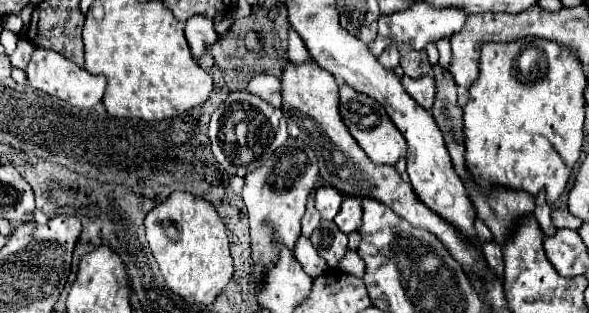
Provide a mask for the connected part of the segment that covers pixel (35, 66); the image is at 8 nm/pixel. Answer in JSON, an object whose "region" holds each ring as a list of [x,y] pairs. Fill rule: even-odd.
{"region":[[[34,47],[32,59],[26,67],[26,79],[34,89],[38,89],[50,97],[58,97],[78,109],[92,109],[94,105],[98,105],[102,101],[102,95],[106,89],[106,77],[90,75],[86,69],[78,67],[76,63],[58,55],[56,51],[42,49],[42,47]]]}

